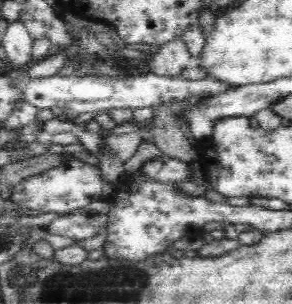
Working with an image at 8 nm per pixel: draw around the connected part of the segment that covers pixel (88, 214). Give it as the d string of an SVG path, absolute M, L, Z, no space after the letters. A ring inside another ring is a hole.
M102 199L93 200L85 207L75 210L73 213L60 215L46 228L41 229L46 230L50 234L68 237L76 241L85 240L85 238L93 238L93 236L97 236L103 228L106 228L107 212L109 212L109 210L111 210L109 202L105 202Z

